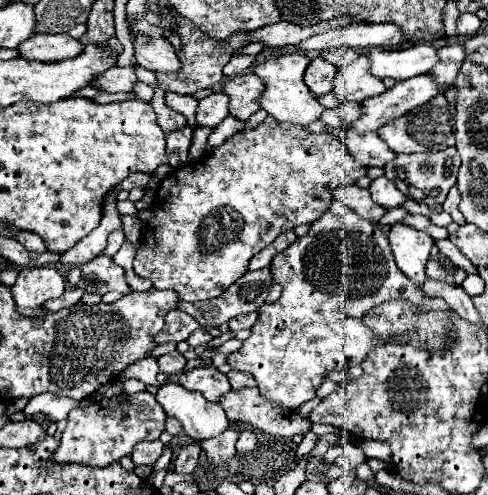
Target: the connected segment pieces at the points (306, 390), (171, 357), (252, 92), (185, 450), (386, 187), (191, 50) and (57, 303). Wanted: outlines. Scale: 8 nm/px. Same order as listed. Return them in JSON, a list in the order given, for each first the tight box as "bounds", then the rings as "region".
[{"bounds":[228,200,450,410],"region":[[[332,200],[326,214],[310,226],[306,236],[296,238],[296,242],[292,242],[284,252],[274,256],[272,274],[282,286],[282,296],[278,302],[264,304],[258,310],[258,324],[254,324],[252,336],[244,340],[244,346],[238,352],[228,356],[228,364],[234,370],[250,372],[266,400],[290,410],[316,396],[326,372],[346,370],[348,366],[360,364],[366,358],[376,342],[372,332],[360,324],[360,318],[366,310],[392,298],[410,300],[425,310],[448,312],[450,309],[441,298],[428,298],[422,286],[414,284],[414,280],[398,270],[388,238],[378,226],[362,220],[352,208],[346,208],[338,200]]]},{"bounds":[156,352,186,374],"region":[[[180,352],[164,354],[164,356],[156,358],[156,362],[160,366],[160,372],[164,372],[164,374],[176,374],[176,372],[184,370],[184,366],[186,366],[186,358]]]},{"bounds":[224,72,266,120],"region":[[[254,72],[238,74],[232,80],[224,82],[224,94],[230,96],[230,114],[248,120],[254,112],[258,112],[258,96],[266,90],[266,84],[262,84],[260,76],[254,76]]]},{"bounds":[174,442,200,474],"region":[[[194,442],[194,444],[188,444],[188,446],[182,446],[178,452],[176,452],[176,458],[174,458],[174,472],[180,472],[180,474],[192,474],[196,464],[198,464],[198,454],[200,454],[200,444]]]},{"bounds":[370,176,406,210],"region":[[[380,176],[370,184],[370,196],[376,204],[384,206],[386,210],[398,208],[406,200],[406,196],[398,188],[394,188],[394,184],[390,184],[390,180],[386,180],[386,176]]]},{"bounds":[156,16,248,94],"region":[[[174,16],[176,20],[176,32],[178,36],[182,38],[182,52],[178,54],[178,58],[182,60],[182,72],[180,74],[162,74],[162,72],[156,72],[158,76],[158,82],[160,82],[160,88],[164,92],[178,92],[178,94],[194,94],[198,90],[204,90],[204,88],[210,88],[210,86],[216,86],[224,80],[224,74],[222,74],[222,68],[226,66],[226,62],[230,60],[232,52],[246,46],[248,44],[248,32],[244,34],[236,34],[236,36],[230,36],[228,38],[228,46],[222,46],[218,40],[206,36],[196,24],[190,24],[190,20],[182,18],[182,16]]]},{"bounds":[44,288,84,312],"region":[[[68,288],[60,298],[46,302],[44,308],[50,310],[50,312],[54,312],[54,310],[60,310],[60,308],[66,308],[66,306],[72,306],[72,304],[80,302],[82,296],[84,296],[84,292],[80,288]]]}]

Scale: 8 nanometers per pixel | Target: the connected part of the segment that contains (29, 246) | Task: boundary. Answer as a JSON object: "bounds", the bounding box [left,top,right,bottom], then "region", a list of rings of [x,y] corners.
{"bounds":[16,232,48,252],"region":[[[18,232],[18,234],[16,234],[16,240],[18,240],[26,250],[34,250],[34,252],[46,252],[46,250],[48,250],[46,244],[44,244],[44,240],[42,240],[38,234],[34,234],[34,232]]]}

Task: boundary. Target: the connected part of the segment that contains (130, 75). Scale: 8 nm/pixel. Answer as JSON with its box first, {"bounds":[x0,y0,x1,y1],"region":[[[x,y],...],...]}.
{"bounds":[94,64,138,92],"region":[[[130,64],[126,68],[110,68],[110,70],[106,70],[94,82],[94,86],[100,86],[104,92],[130,92],[136,82],[138,82],[136,66]]]}

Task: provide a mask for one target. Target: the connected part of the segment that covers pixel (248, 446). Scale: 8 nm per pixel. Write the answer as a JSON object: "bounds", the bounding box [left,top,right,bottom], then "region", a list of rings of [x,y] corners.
{"bounds":[236,430,256,454],"region":[[[252,430],[240,432],[240,438],[238,438],[238,442],[236,442],[236,450],[238,450],[240,454],[244,454],[244,452],[254,450],[254,446],[256,446],[256,434],[254,434]]]}

